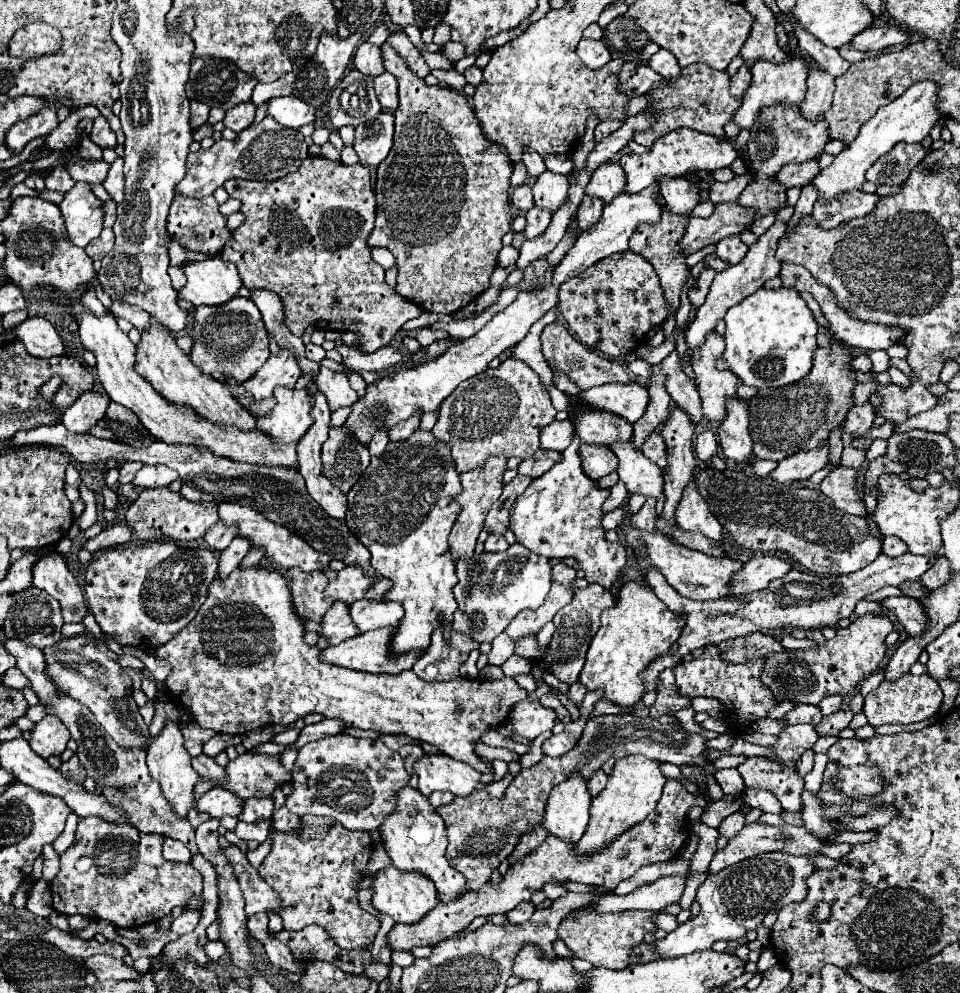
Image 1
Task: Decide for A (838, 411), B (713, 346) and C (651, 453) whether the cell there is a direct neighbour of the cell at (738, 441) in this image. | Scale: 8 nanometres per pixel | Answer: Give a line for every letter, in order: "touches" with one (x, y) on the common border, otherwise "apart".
A: touches (749, 432)
B: touches (726, 407)
C: apart

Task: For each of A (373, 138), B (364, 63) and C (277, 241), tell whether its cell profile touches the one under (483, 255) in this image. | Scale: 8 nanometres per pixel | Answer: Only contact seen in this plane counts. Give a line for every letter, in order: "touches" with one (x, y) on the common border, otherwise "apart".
A: touches (391, 142)
B: touches (383, 58)
C: touches (375, 218)

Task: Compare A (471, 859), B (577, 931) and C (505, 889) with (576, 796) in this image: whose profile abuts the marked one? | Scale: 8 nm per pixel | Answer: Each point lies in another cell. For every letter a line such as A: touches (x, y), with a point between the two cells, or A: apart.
A: touches (555, 786)
B: apart
C: touches (561, 839)

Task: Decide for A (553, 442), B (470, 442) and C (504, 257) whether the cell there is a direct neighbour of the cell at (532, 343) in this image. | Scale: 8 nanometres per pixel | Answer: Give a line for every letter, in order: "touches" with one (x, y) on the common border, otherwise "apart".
A: apart
B: touches (530, 368)
C: apart

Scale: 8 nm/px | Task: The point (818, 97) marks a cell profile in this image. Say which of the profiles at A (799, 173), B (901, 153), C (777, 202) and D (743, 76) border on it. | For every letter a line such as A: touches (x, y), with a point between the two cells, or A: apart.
A: apart
B: apart
C: touches (807, 118)
D: apart

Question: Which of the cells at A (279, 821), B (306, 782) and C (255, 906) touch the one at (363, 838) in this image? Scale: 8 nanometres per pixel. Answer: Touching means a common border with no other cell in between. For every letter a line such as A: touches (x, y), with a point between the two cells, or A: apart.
A: touches (290, 831)
B: touches (336, 820)
C: touches (271, 887)

